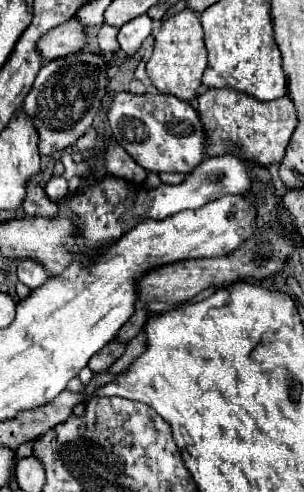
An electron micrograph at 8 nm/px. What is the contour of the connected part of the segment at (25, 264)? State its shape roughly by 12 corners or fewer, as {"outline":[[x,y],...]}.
{"outline":[[33,259],[17,263],[17,277],[29,289],[43,285],[49,273]]}

